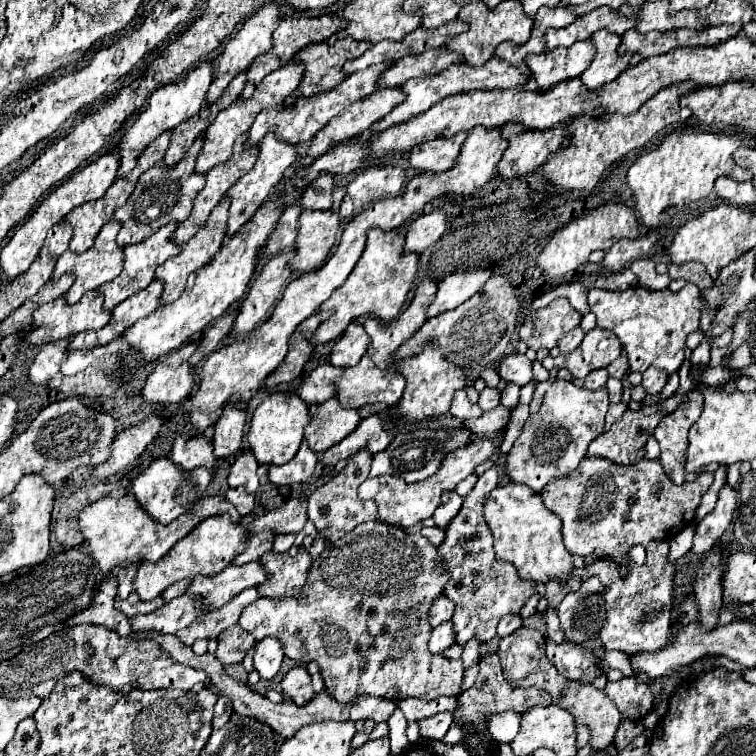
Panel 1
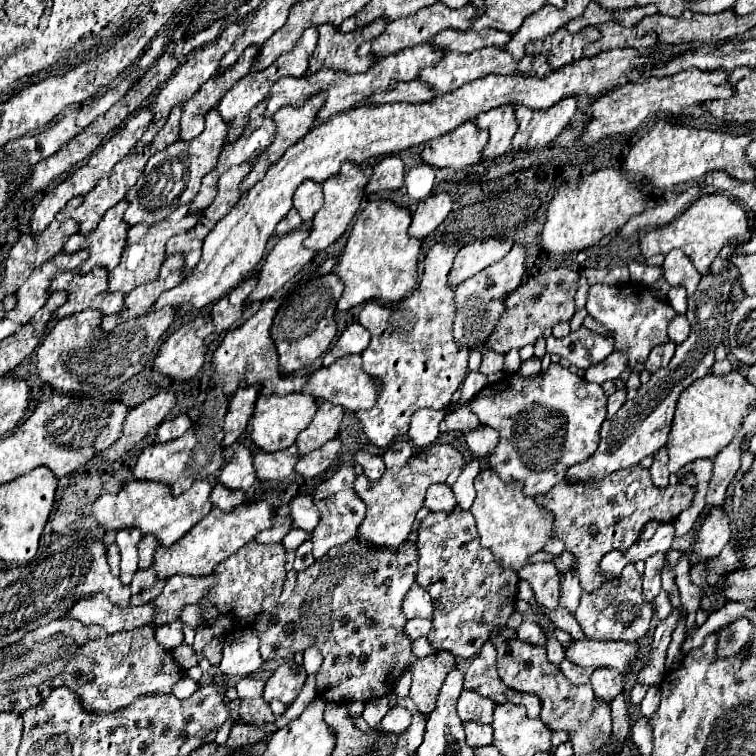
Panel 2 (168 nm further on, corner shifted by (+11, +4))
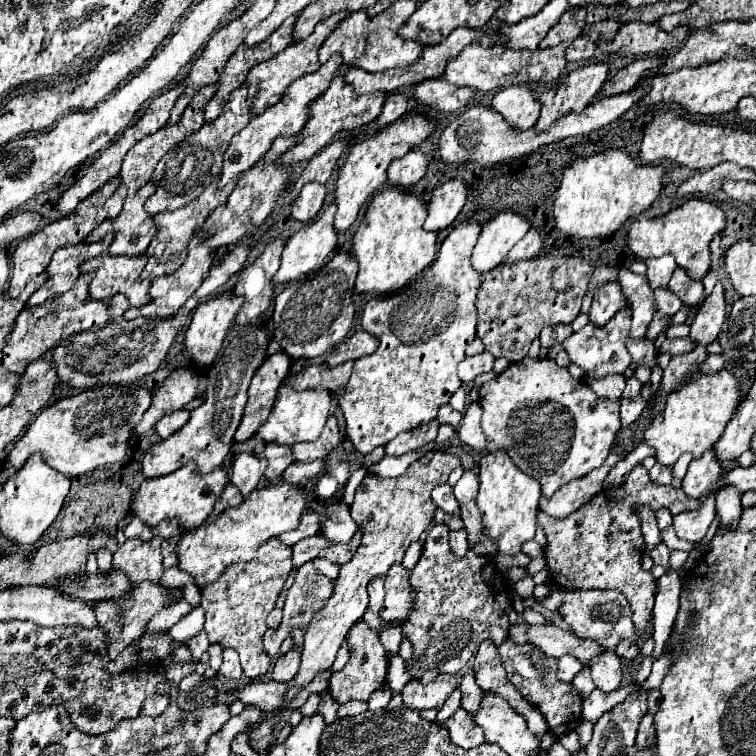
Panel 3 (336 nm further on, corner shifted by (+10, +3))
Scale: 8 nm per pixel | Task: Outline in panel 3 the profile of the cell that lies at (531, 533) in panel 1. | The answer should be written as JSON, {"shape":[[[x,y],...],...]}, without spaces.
{"shape":[[[505,452],[485,454],[479,462],[479,492],[477,506],[483,518],[483,530],[497,546],[497,554],[517,554],[525,540],[535,538],[535,516],[541,498],[541,486],[535,478],[523,474]]]}

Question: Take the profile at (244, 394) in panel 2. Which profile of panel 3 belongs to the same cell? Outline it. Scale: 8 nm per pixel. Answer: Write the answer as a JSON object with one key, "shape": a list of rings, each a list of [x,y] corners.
{"shape":[[[275,352],[255,372],[249,386],[249,400],[247,400],[241,424],[235,432],[235,442],[243,442],[251,438],[257,432],[257,428],[267,420],[271,406],[275,402],[277,388],[281,386],[281,382],[289,372],[289,364],[291,364],[291,358],[285,352]]]}

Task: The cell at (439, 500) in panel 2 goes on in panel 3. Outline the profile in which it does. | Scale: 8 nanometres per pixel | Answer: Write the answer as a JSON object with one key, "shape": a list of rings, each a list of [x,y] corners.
{"shape":[[[441,484],[441,486],[433,488],[431,498],[433,498],[433,504],[435,504],[439,510],[443,510],[443,512],[447,512],[447,514],[451,514],[451,516],[461,516],[461,514],[459,514],[461,508],[459,508],[459,504],[457,504],[457,500],[455,500],[455,496],[453,496],[451,484]]]}

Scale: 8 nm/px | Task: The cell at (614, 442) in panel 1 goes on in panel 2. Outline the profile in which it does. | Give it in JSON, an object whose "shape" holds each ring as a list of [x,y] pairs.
{"shape":[[[716,257],[712,265],[712,275],[702,277],[698,291],[692,297],[688,297],[686,317],[692,325],[688,339],[676,347],[676,353],[668,363],[668,367],[656,371],[650,377],[650,381],[636,391],[634,399],[626,401],[612,419],[604,421],[600,431],[600,445],[596,453],[588,461],[584,461],[584,465],[574,465],[572,469],[568,469],[566,483],[600,481],[618,469],[638,465],[644,457],[654,455],[664,445],[664,437],[668,437],[668,427],[672,425],[672,415],[680,393],[690,383],[710,373],[710,367],[714,363],[714,351],[722,343],[726,303],[728,303],[732,283],[736,279],[738,279],[736,265],[732,265],[728,259]]]}

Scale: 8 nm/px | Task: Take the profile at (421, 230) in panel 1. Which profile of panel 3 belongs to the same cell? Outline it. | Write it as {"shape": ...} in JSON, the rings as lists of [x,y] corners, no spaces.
{"shape":[[[451,180],[435,188],[431,202],[427,204],[427,218],[423,228],[433,232],[445,230],[461,212],[465,198],[467,198],[467,190],[463,180]]]}

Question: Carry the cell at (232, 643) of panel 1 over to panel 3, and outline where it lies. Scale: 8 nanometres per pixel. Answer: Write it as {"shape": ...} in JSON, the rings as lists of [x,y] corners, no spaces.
{"shape":[[[211,644],[209,650],[207,650],[207,654],[209,654],[209,666],[213,670],[219,670],[219,666],[221,666],[221,652],[223,652],[223,648],[219,644]]]}

